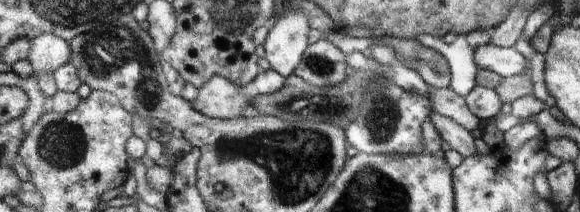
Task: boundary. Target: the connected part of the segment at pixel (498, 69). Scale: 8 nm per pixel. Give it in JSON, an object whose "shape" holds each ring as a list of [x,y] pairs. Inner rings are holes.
{"shape":[[[493,44],[473,47],[473,59],[477,70],[487,70],[499,77],[523,74],[529,62],[515,47],[497,47]]]}

